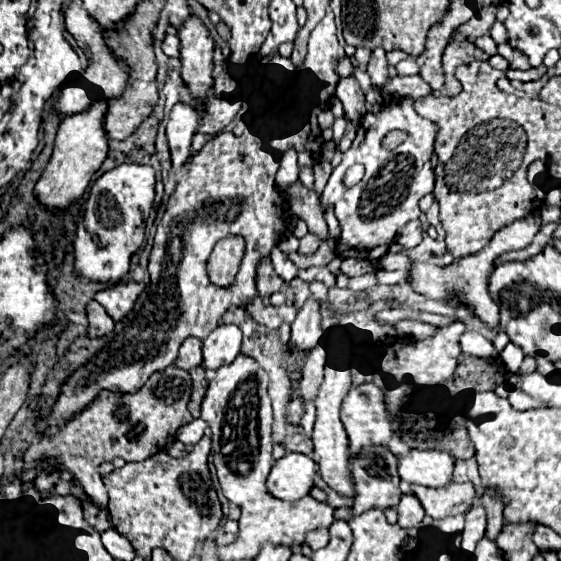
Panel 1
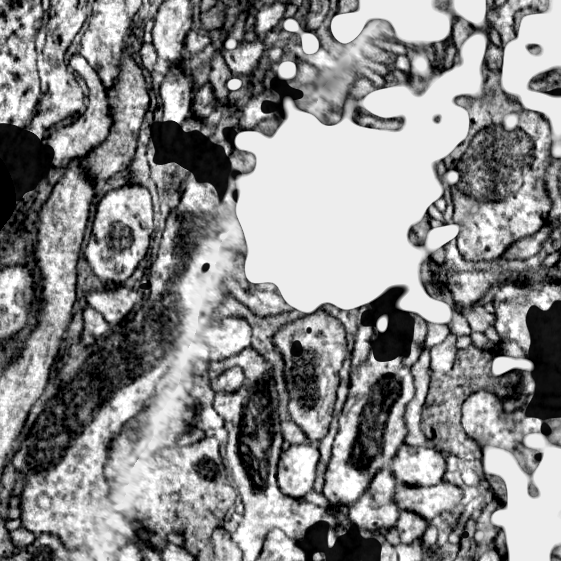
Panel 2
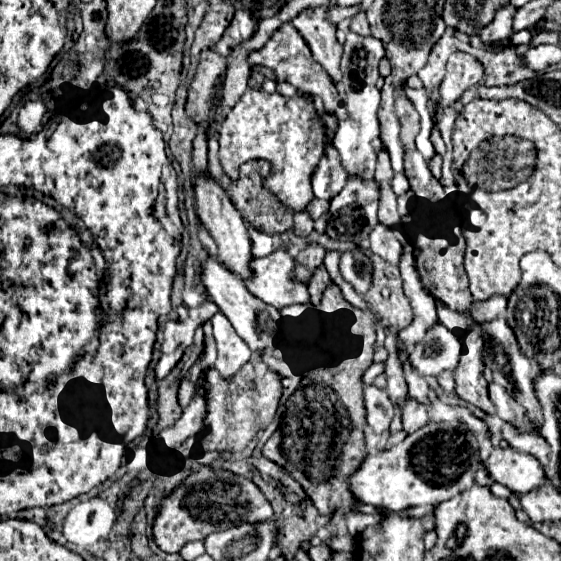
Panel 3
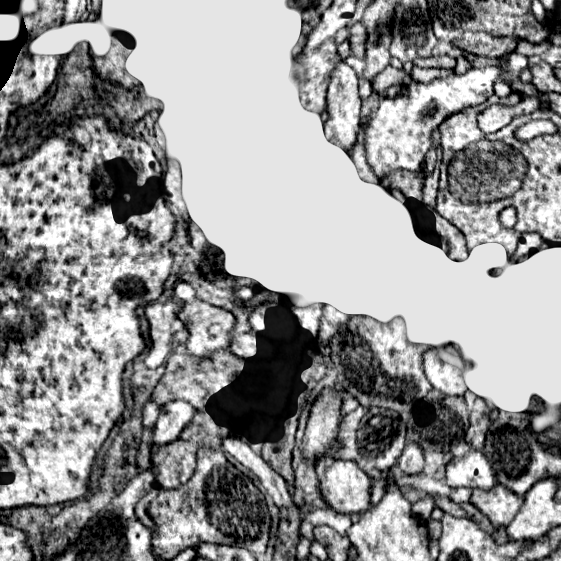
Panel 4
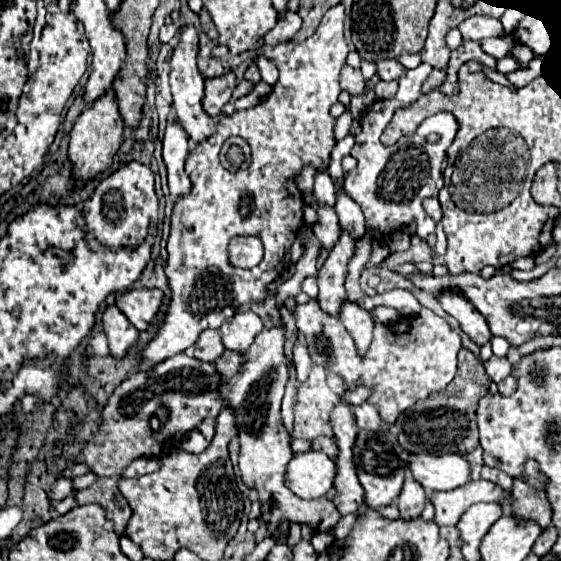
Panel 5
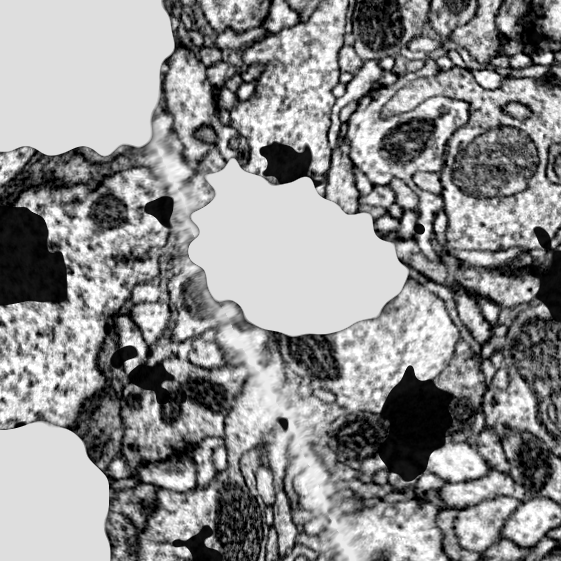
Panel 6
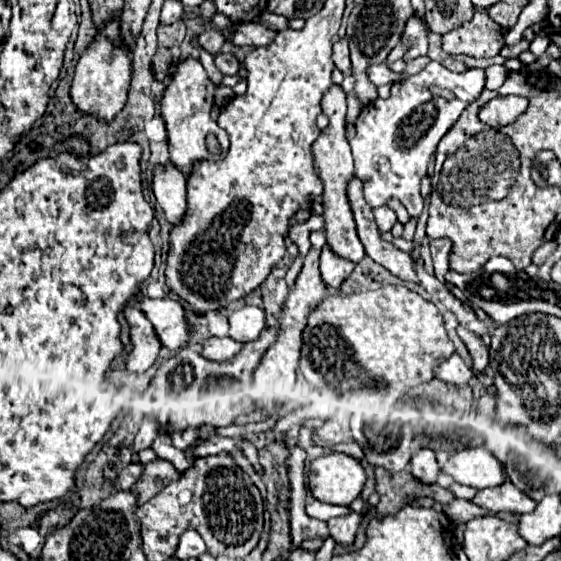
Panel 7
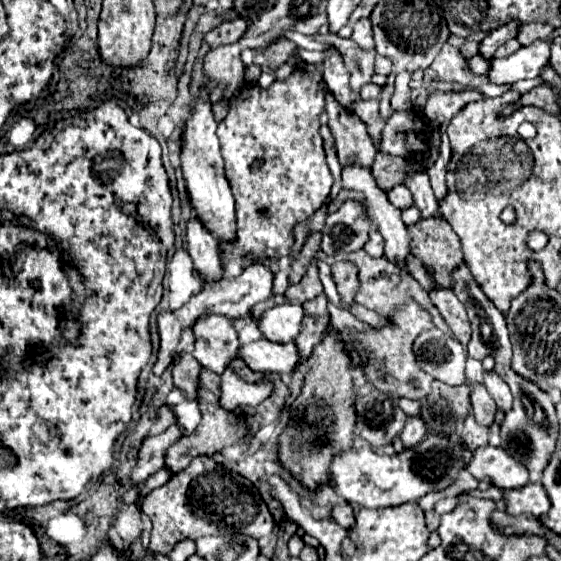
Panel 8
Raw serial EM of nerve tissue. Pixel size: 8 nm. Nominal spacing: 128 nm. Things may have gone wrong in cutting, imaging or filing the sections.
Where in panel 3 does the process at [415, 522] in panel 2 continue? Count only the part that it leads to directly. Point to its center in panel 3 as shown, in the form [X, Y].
[415, 415]

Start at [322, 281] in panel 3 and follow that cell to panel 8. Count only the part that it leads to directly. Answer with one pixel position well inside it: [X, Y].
[317, 319]

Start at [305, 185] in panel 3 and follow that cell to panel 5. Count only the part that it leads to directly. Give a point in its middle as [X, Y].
[292, 130]

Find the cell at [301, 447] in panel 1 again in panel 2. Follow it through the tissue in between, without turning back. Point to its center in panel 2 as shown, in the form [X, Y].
[292, 434]

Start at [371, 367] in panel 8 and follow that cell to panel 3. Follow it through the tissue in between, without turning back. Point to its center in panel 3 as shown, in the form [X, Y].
[418, 388]

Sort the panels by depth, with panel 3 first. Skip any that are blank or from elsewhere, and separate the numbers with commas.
3, 8, 4, 7, 6, 5, 1, 2

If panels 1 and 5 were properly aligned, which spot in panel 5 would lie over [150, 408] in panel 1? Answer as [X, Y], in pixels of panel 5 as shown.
[163, 406]

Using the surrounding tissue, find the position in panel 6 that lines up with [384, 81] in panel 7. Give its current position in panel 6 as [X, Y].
[392, 74]

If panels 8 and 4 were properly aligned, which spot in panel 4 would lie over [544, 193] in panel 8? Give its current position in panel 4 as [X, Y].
[542, 193]

